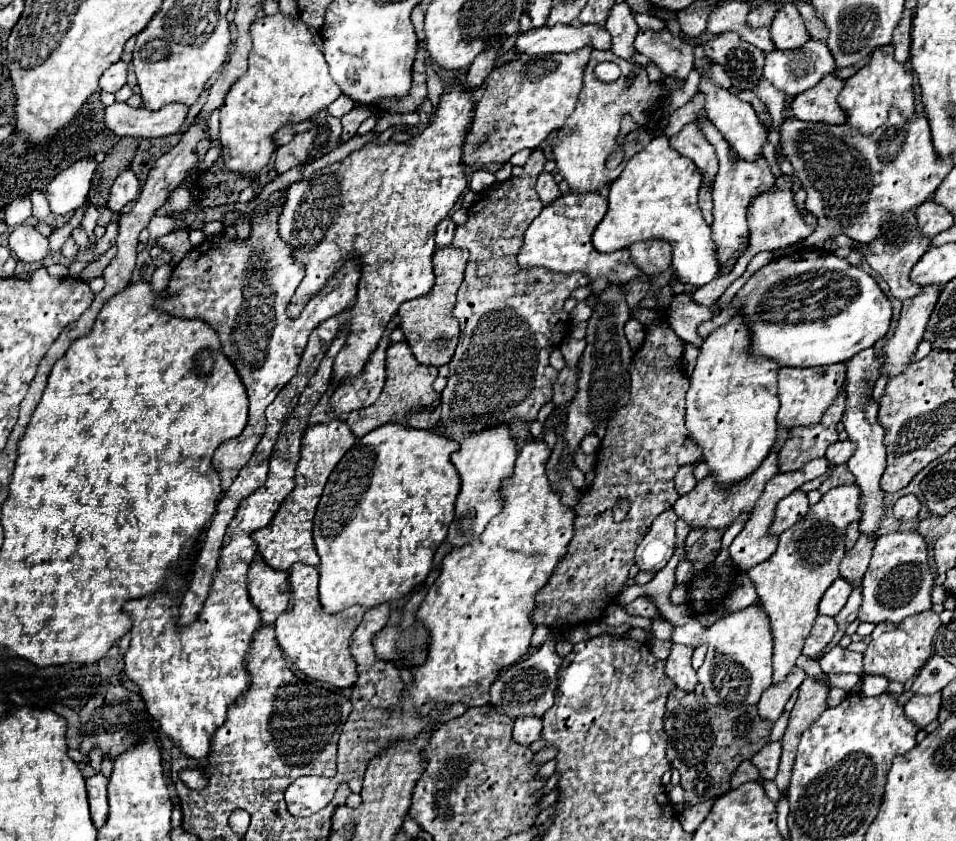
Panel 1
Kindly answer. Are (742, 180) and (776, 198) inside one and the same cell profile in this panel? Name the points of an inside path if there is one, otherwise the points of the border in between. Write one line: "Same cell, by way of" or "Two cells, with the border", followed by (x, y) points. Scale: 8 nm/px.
Two cells, with the border (740, 253), (745, 252), (748, 244), (747, 210), (749, 209), (750, 201), (760, 193), (765, 193), (775, 186)

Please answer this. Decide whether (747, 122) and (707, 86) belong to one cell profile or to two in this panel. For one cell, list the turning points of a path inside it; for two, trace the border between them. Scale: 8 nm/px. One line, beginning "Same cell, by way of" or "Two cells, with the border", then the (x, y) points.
Same cell, by way of (749, 116), (718, 106)

